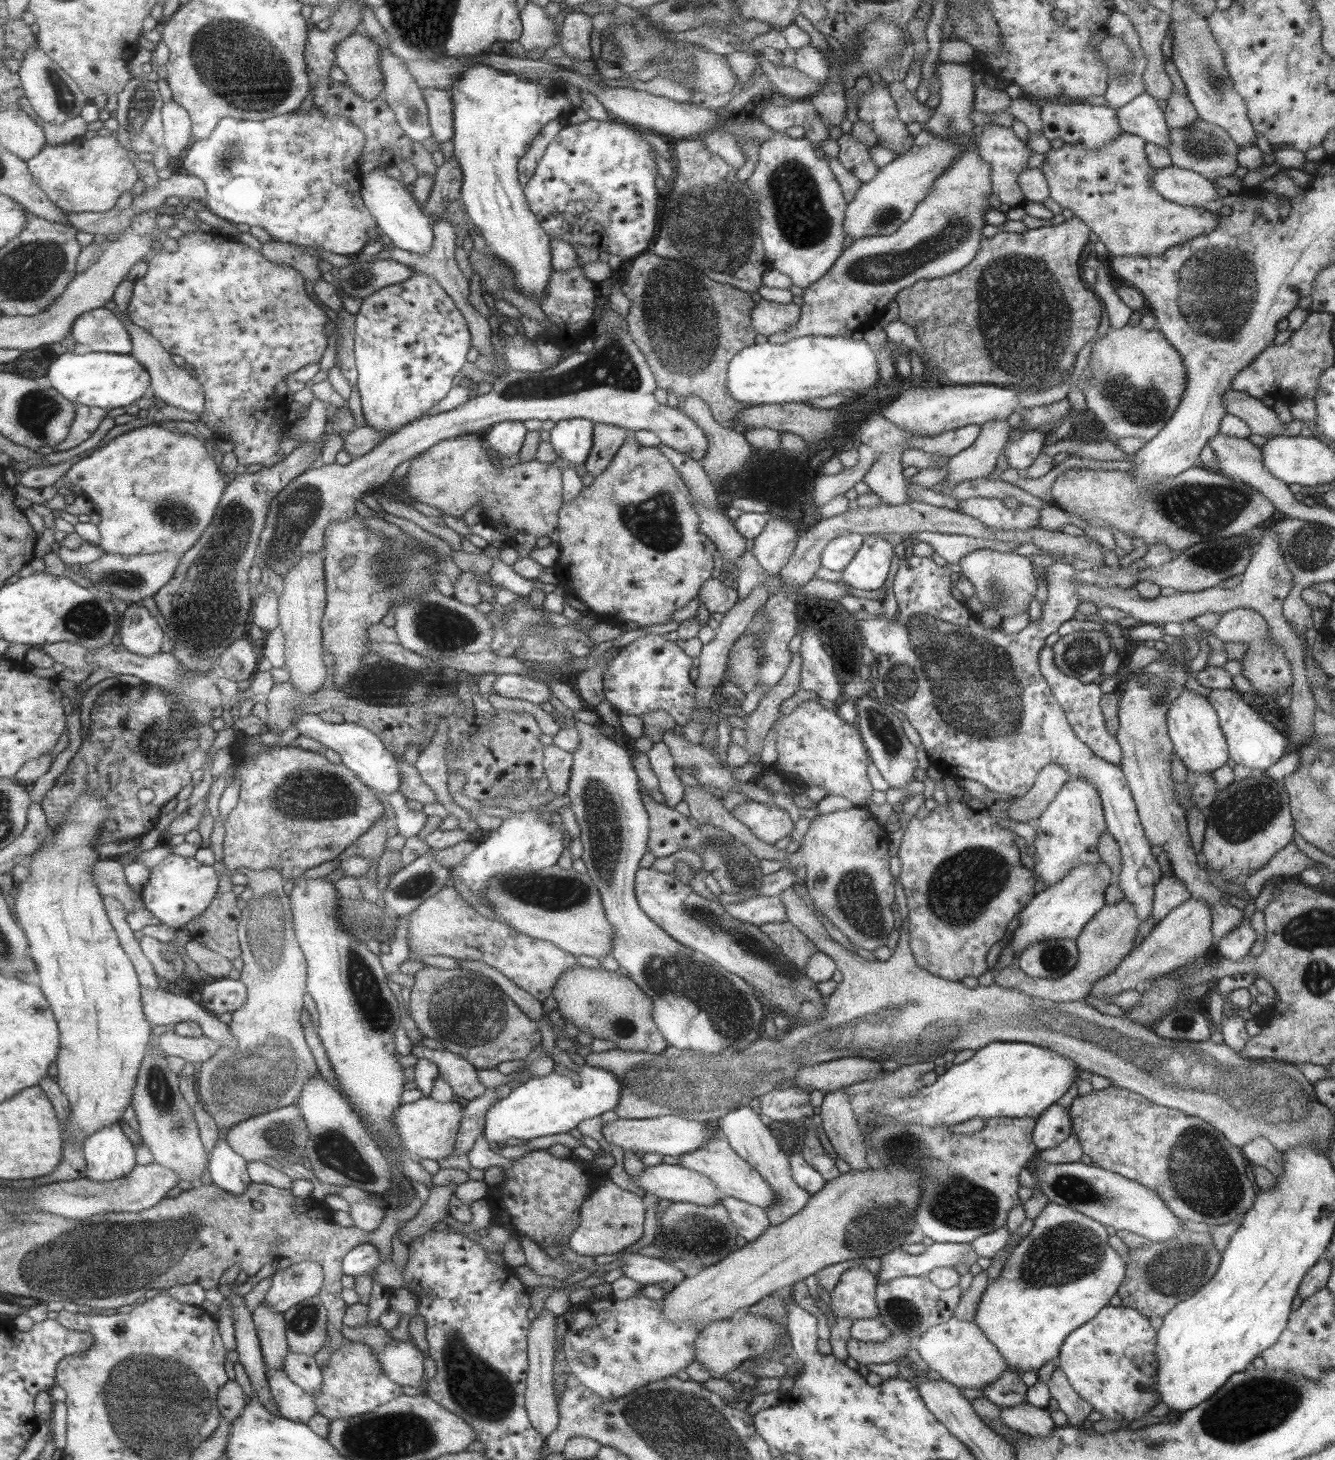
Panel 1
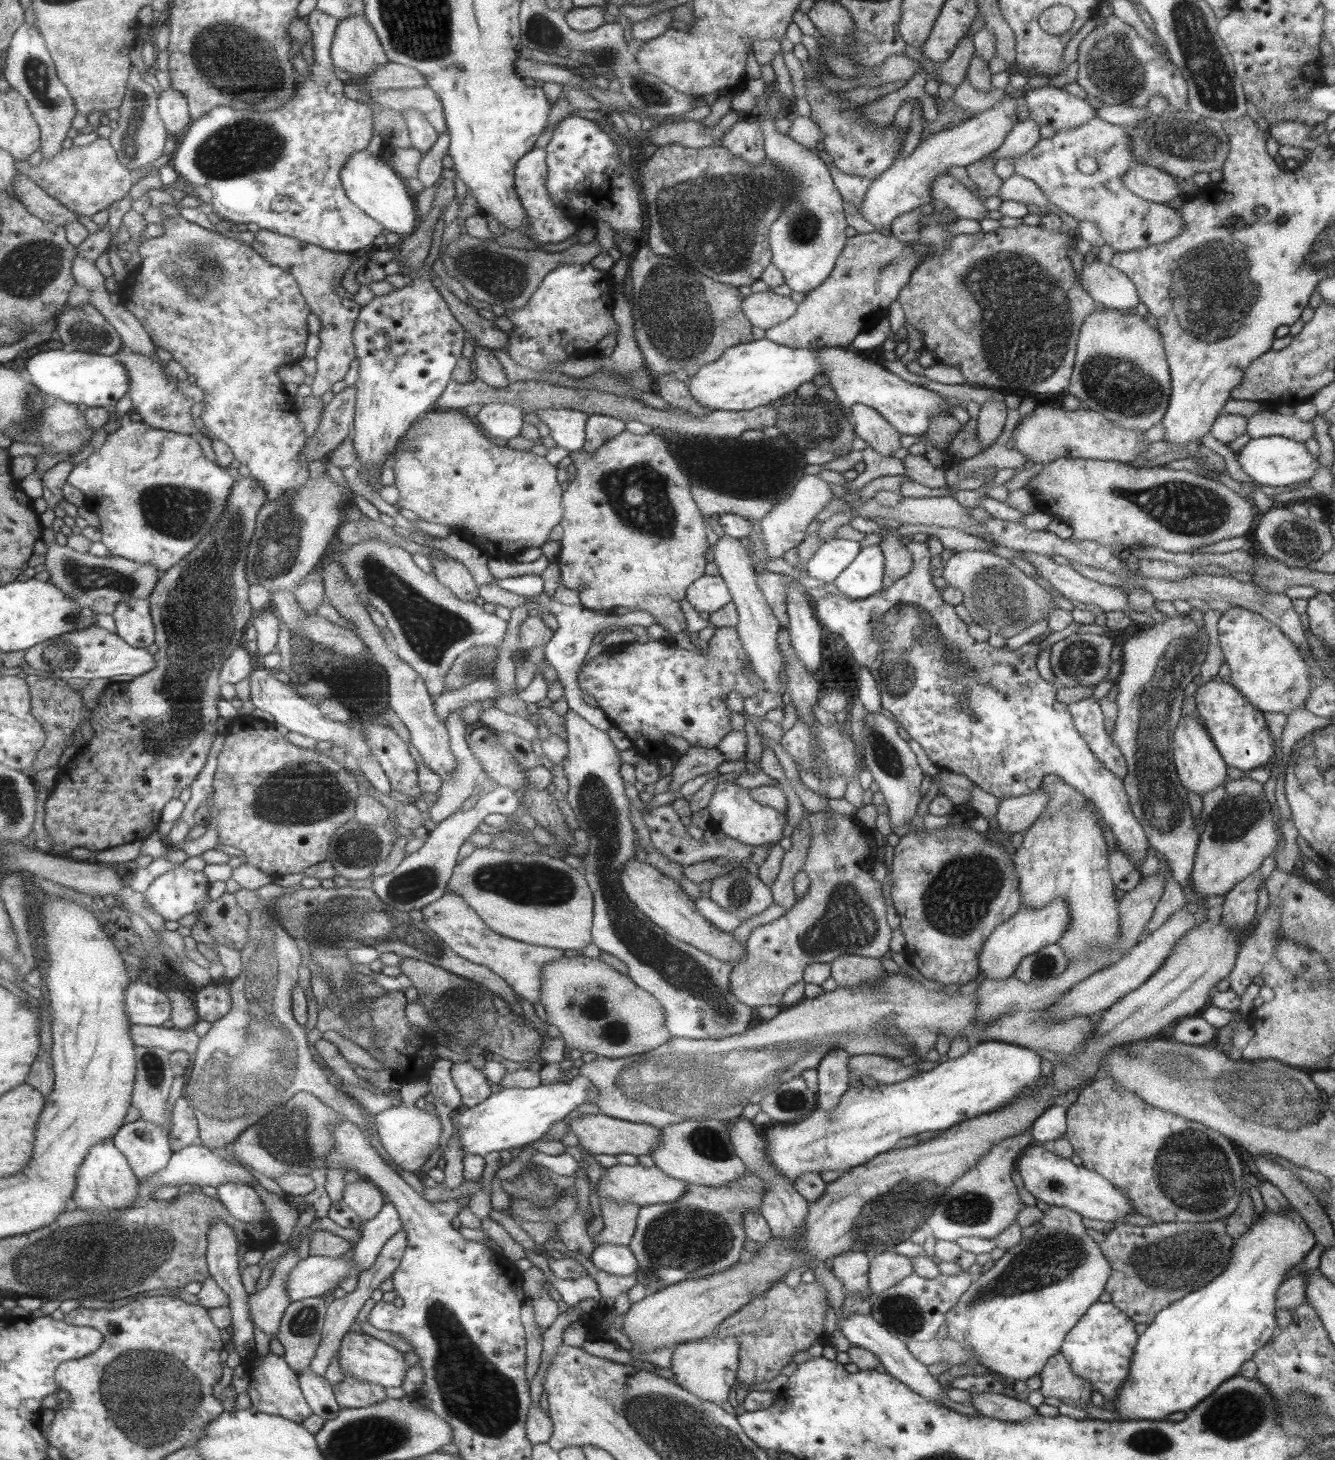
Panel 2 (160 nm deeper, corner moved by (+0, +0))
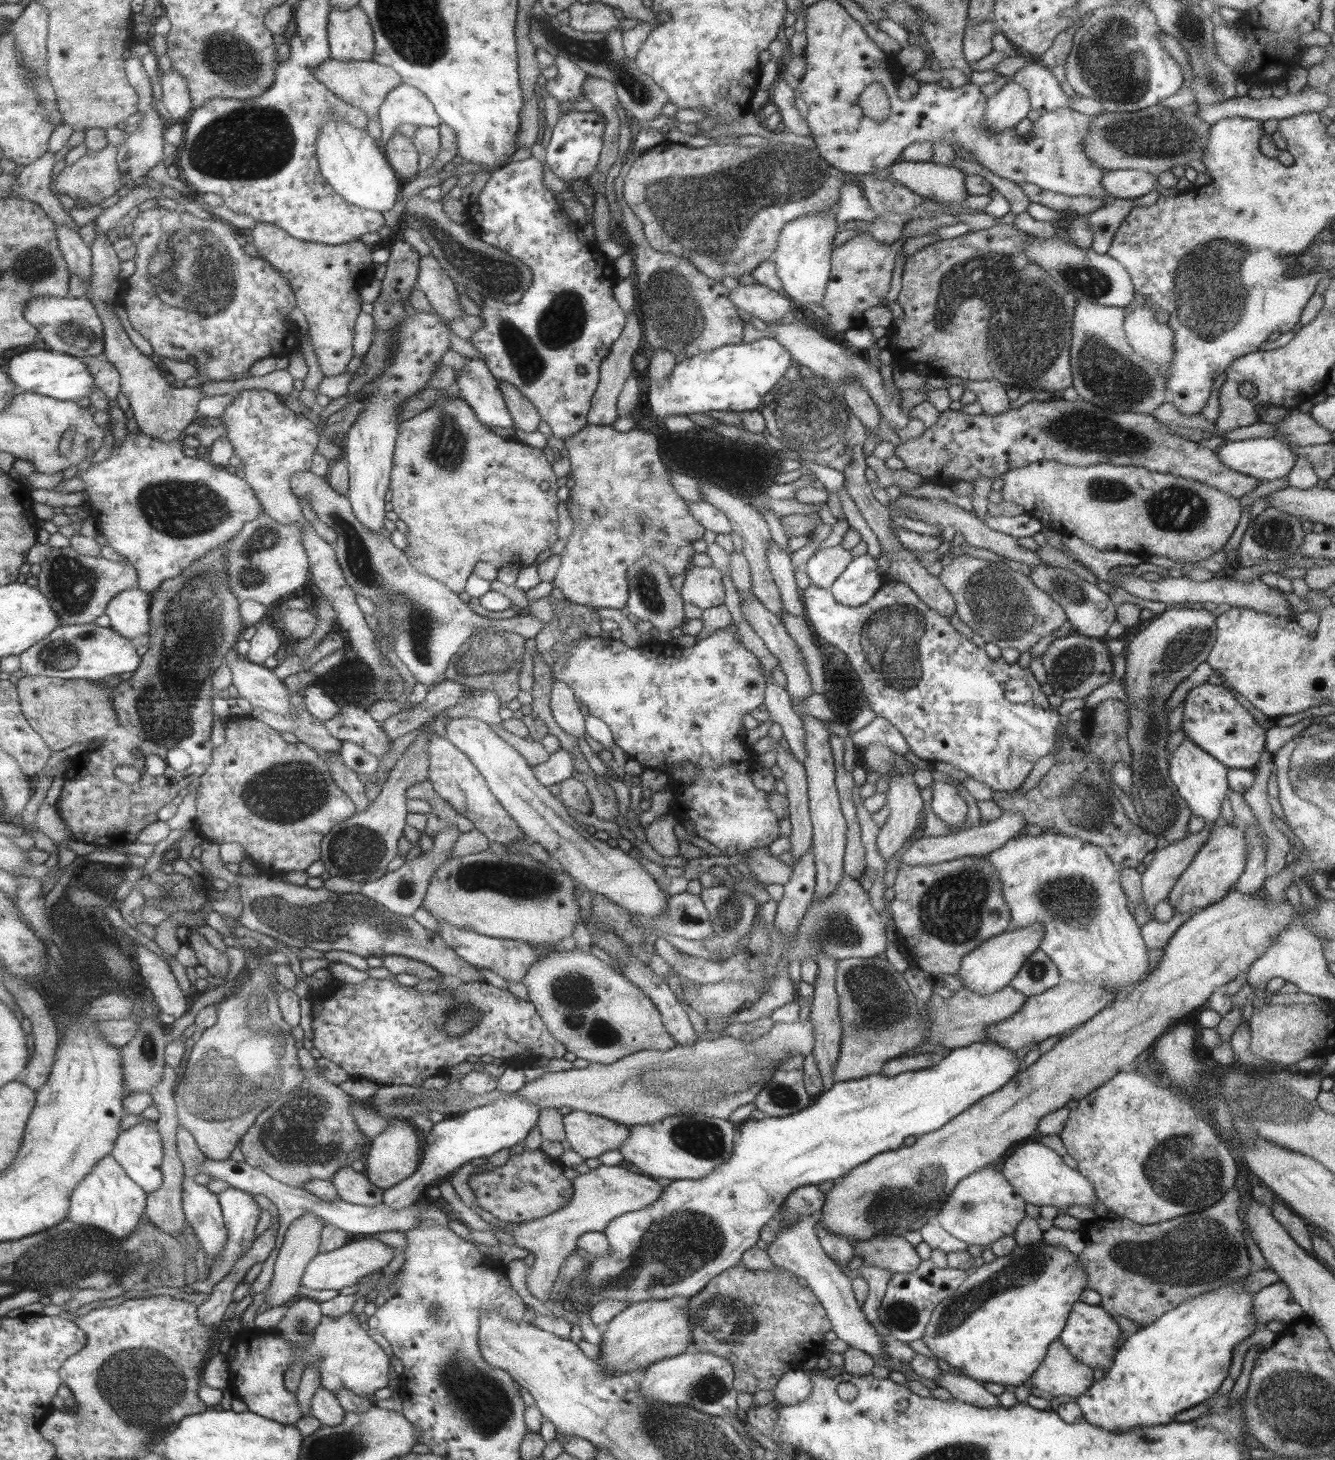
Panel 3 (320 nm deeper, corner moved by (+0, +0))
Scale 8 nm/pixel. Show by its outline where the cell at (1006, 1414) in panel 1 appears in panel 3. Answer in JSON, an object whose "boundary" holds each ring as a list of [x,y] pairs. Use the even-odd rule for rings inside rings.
{"boundary":[[[943,1371],[932,1380],[938,1388],[947,1390],[947,1393],[956,1400],[981,1407],[1001,1407],[998,1398],[987,1392],[977,1380],[971,1380],[965,1375],[955,1375]]]}

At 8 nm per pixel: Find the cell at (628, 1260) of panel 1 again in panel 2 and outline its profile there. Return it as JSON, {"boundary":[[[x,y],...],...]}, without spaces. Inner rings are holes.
{"boundary":[[[599,1243],[592,1251],[590,1262],[598,1270],[617,1276],[630,1275],[637,1268],[627,1245]]]}

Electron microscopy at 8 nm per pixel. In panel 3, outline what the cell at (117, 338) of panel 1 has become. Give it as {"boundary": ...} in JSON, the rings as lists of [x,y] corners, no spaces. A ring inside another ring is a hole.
{"boundary":[[[39,296],[33,298],[24,313],[28,320],[45,338],[45,344],[51,351],[64,352],[71,356],[83,358],[89,355],[98,355],[105,350],[105,329],[95,309],[95,305],[86,296],[80,298],[55,298],[55,296]]]}

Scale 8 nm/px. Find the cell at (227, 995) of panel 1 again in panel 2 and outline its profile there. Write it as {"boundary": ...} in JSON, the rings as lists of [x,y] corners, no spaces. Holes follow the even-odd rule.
{"boundary":[[[216,982],[201,988],[196,995],[200,1020],[210,1023],[221,1020],[234,1007],[230,992],[230,986]]]}

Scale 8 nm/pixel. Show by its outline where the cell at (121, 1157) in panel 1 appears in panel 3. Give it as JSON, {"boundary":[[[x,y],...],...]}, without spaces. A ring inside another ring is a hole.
{"boundary":[[[110,1155],[99,1161],[91,1175],[73,1191],[68,1218],[77,1224],[90,1224],[100,1228],[117,1240],[127,1240],[140,1226],[147,1207],[148,1193]]]}

